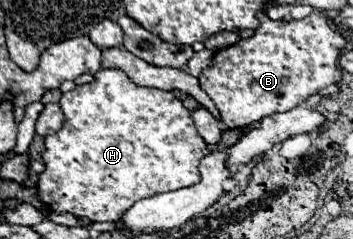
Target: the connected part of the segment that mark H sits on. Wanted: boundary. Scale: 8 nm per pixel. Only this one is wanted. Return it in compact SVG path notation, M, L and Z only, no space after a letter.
M99 69L95 73L95 81L87 83L87 85L79 85L69 93L63 93L61 97L61 109L65 113L65 125L61 127L61 131L57 131L51 137L45 137L45 151L41 155L43 163L45 163L45 171L39 175L39 183L37 183L37 193L39 199L49 205L53 211L57 213L71 213L75 217L87 217L89 221L117 221L133 203L137 203L139 199L157 195L157 193L165 193L165 191L175 191L175 189L183 189L183 187L191 187L195 183L199 183L199 161L207 155L207 143L203 141L203 137L197 133L193 121L191 121L191 113L181 105L181 101L171 93L171 91L161 91L161 89L147 89L147 87L139 87L135 85L123 71L119 69Z

